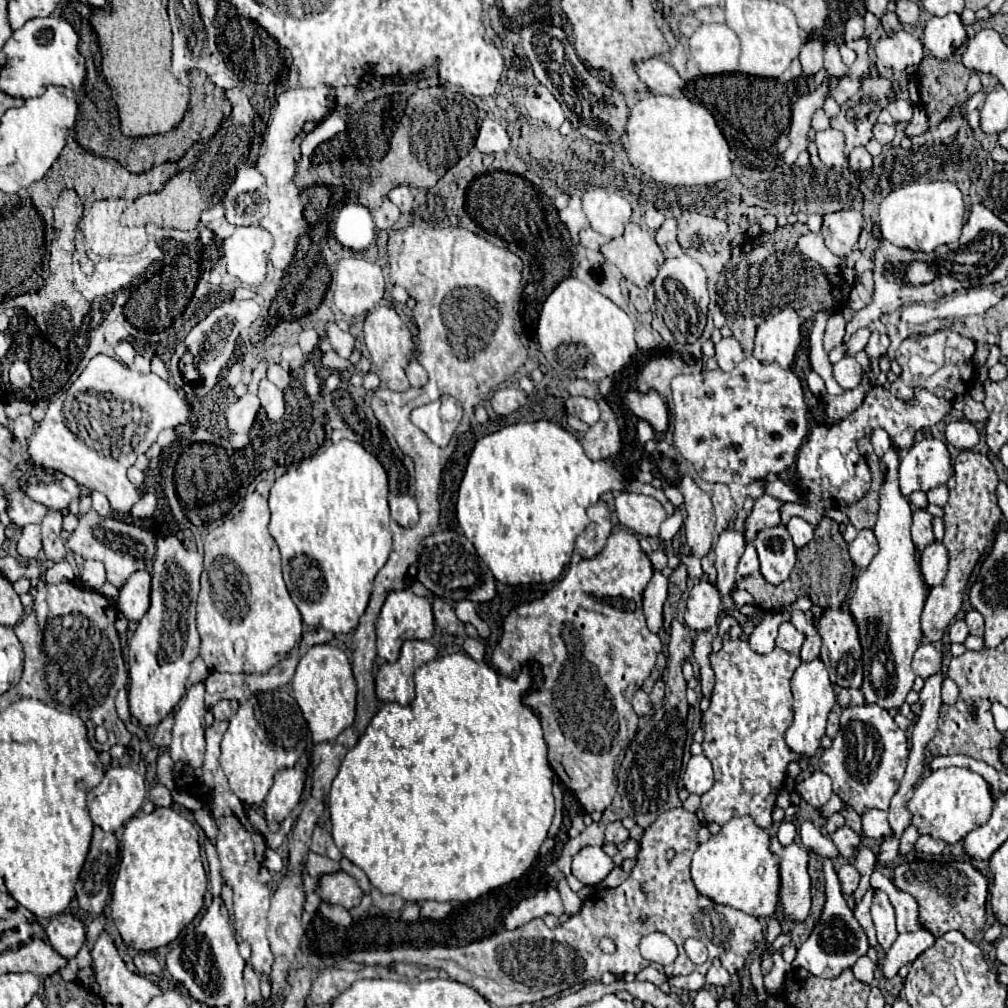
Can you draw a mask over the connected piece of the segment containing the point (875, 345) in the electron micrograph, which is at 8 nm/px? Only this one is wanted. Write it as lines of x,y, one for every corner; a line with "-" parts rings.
873,331
871,337
869,337
869,343
865,345
865,353
869,355
869,359
879,359
879,355
887,353
889,343
891,343
891,341
889,341
889,335

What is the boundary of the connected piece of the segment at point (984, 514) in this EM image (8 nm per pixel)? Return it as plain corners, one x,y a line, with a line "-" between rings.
961,451
953,463
953,473
957,479
957,487
949,491
949,501
943,507
943,513
945,513
943,515
943,521
945,521
943,545
949,553
949,571
941,587
931,587
923,615
921,615
923,635
931,643
941,641
945,629
959,613
969,575
973,567
977,565
979,557
983,555
983,551
987,549
995,529
1003,523
1003,513
995,497
995,487
999,483
999,477
995,473
993,463
987,459
987,455
975,453
975,451

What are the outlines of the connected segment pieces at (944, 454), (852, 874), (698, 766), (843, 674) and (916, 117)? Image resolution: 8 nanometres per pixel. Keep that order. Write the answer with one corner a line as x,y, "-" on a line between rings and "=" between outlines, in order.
923,439
913,443
899,465
899,487
905,497
913,491
929,491
945,485
951,477
949,451
939,439
=
845,863
845,865
837,871
837,875
839,875
839,883
841,883
843,895
851,895
851,893
857,889
857,885
859,885
859,873
857,873
857,869
855,869
853,865
=
705,755
691,757
685,769
685,775
683,775
683,783
689,793
697,793
697,795
707,793
713,787
711,761
=
825,611
823,617
817,623
819,635
823,639
821,645
821,661
825,663
827,671
829,671
829,679
833,685
837,687
861,687
863,681
863,663
861,663
861,643
859,643
859,635
855,629
855,623
851,621
851,613
849,611
=
915,105
915,113
913,113
913,119
909,121
909,125
905,127
905,135
909,135
909,137
923,135
927,129
929,129
929,119
927,119
925,109
921,105

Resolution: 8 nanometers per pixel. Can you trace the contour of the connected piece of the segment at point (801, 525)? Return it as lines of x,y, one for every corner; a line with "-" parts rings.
791,517
789,523
787,523
787,529
789,529
789,533
791,533
797,547
803,547
813,539
813,525
807,523
801,517

